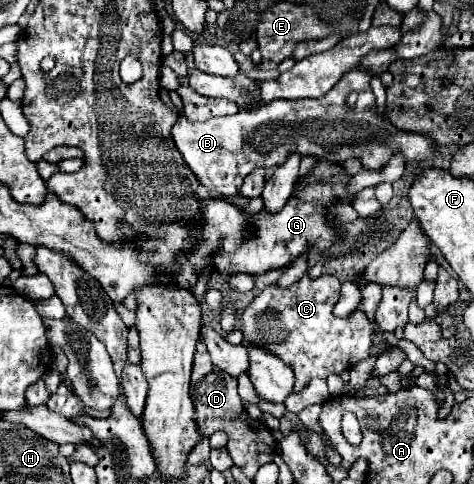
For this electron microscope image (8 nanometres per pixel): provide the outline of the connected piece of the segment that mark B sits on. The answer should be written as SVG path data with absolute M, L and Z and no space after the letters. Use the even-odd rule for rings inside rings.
M353 69L349 75L341 77L341 83L333 87L327 95L319 99L277 99L273 103L267 103L263 107L247 107L241 109L233 117L221 117L221 119L211 119L205 123L191 123L185 115L179 115L179 121L173 127L173 139L177 149L181 151L183 159L191 167L191 171L197 175L199 183L209 187L217 195L239 195L243 179L257 167L277 167L285 163L285 159L291 153L297 153L301 157L313 155L315 159L327 159L329 163L343 163L345 159L359 159L363 169L379 171L383 169L389 159L395 153L401 153L405 163L411 161L423 161L429 159L429 151L435 151L437 143L433 143L427 135L417 135L417 133L407 133L395 129L389 119L377 111L375 105L375 95L371 91L370 80L372 76L367 71ZM351 91L357 91L357 103L355 107L347 107L347 95Z

